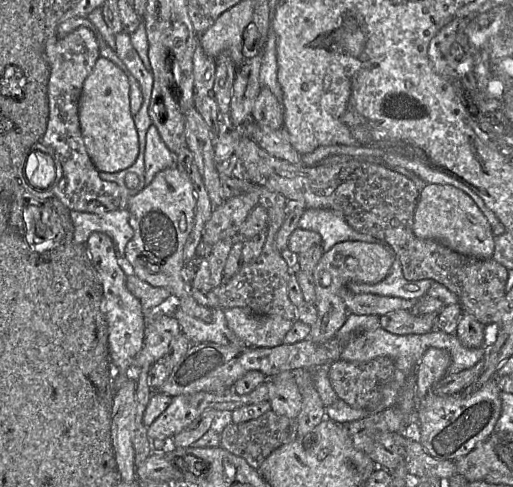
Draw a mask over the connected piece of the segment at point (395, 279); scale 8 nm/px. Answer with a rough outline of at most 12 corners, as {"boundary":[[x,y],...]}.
{"boundary":[[395,257],[388,275],[376,284],[350,282],[355,294],[402,299],[427,295],[431,279],[407,280]]}

